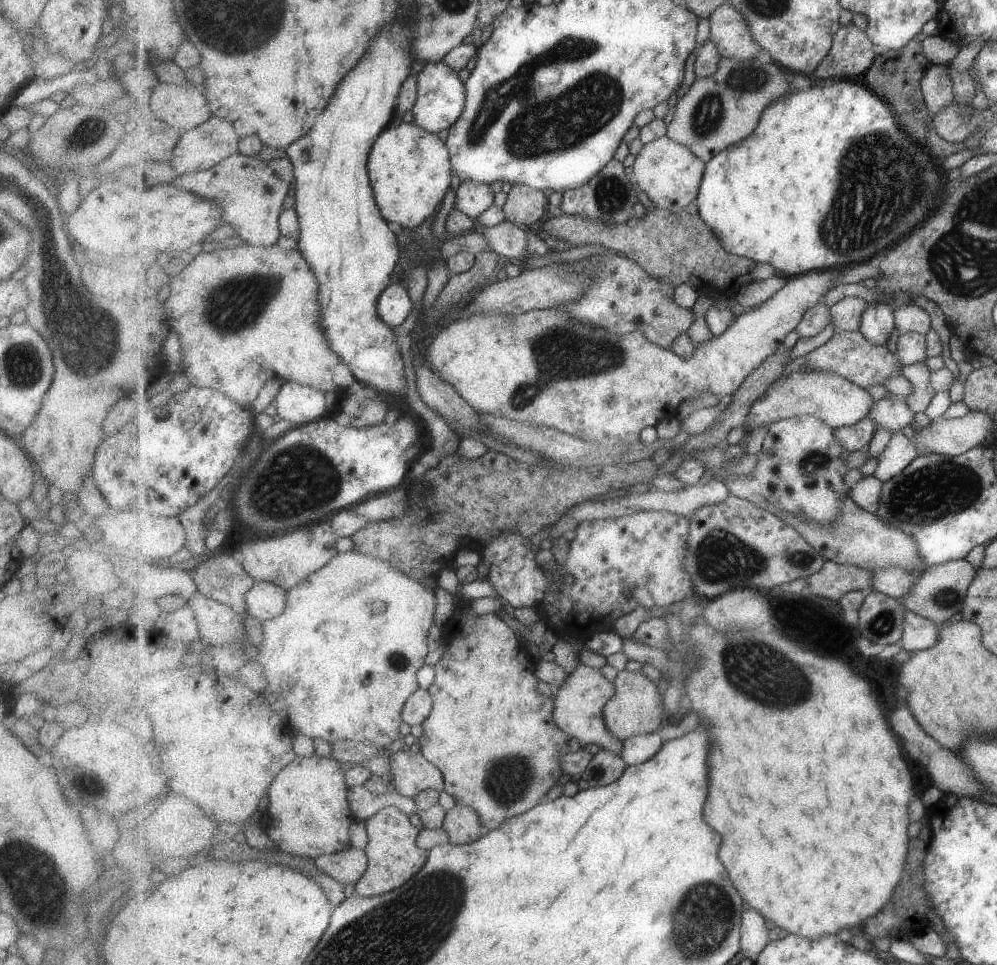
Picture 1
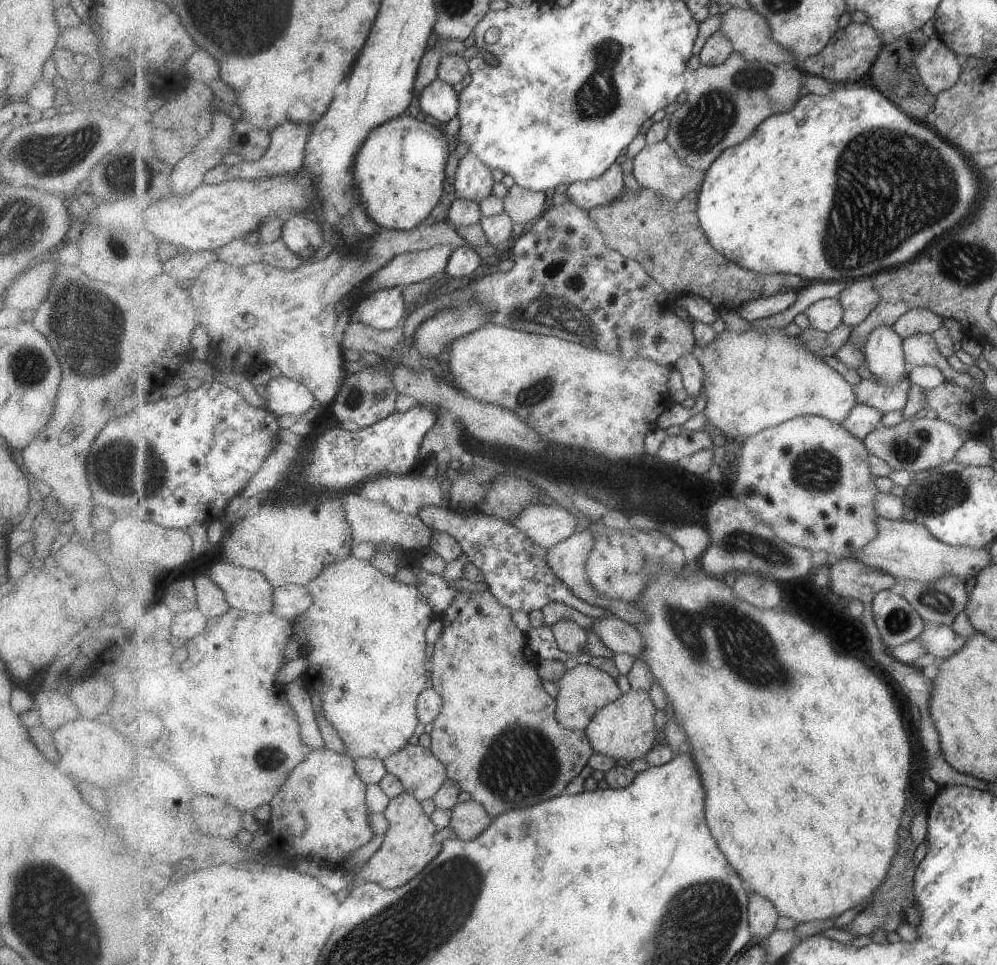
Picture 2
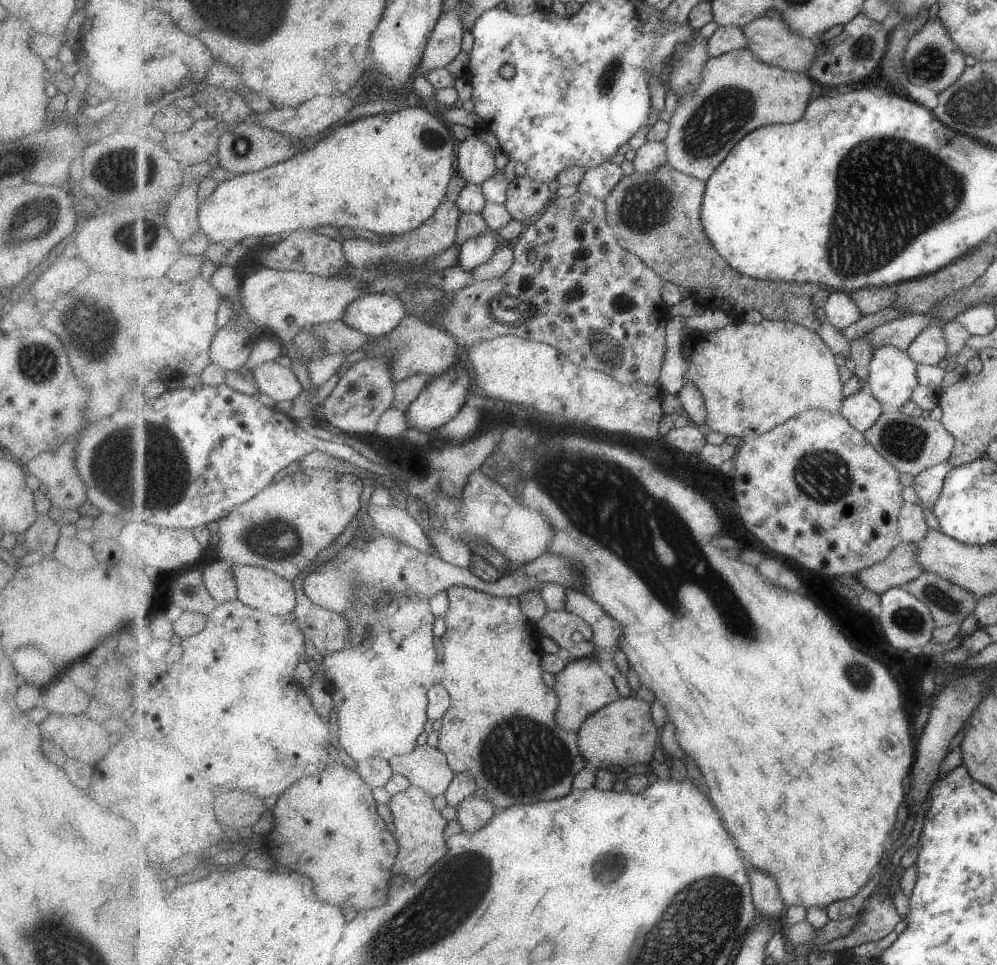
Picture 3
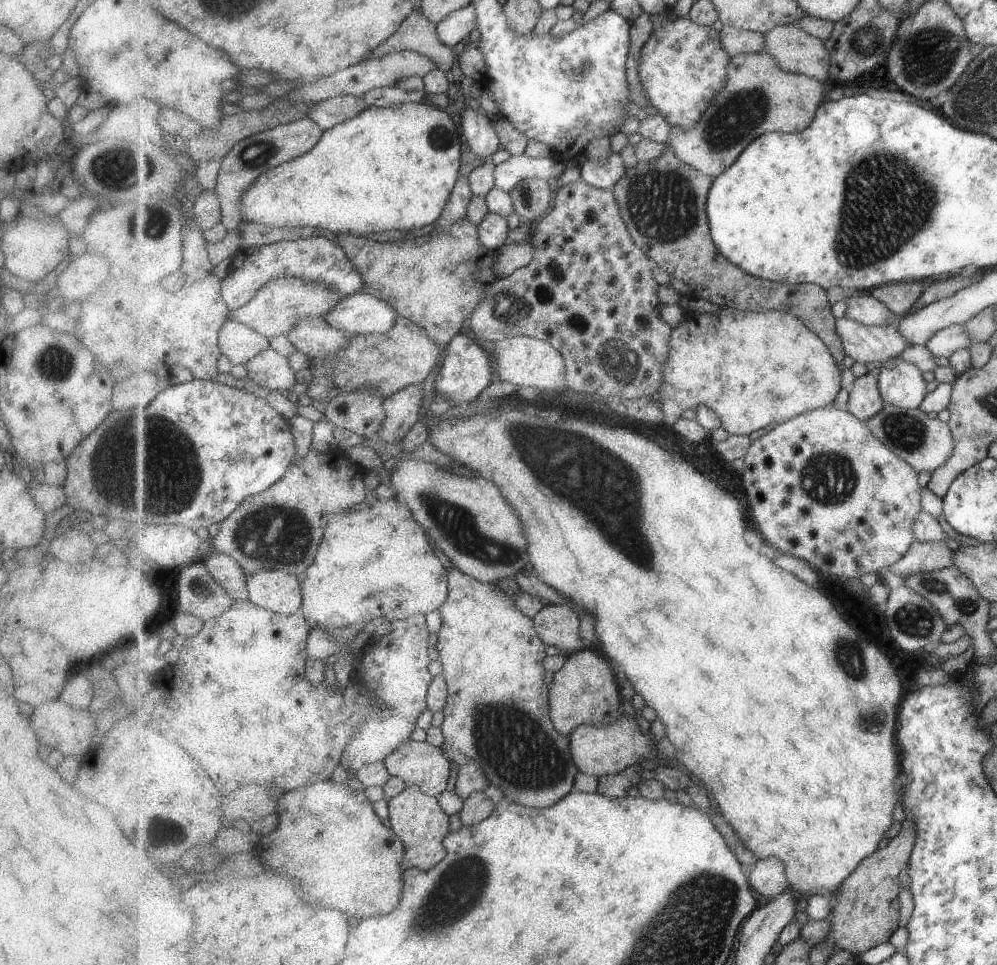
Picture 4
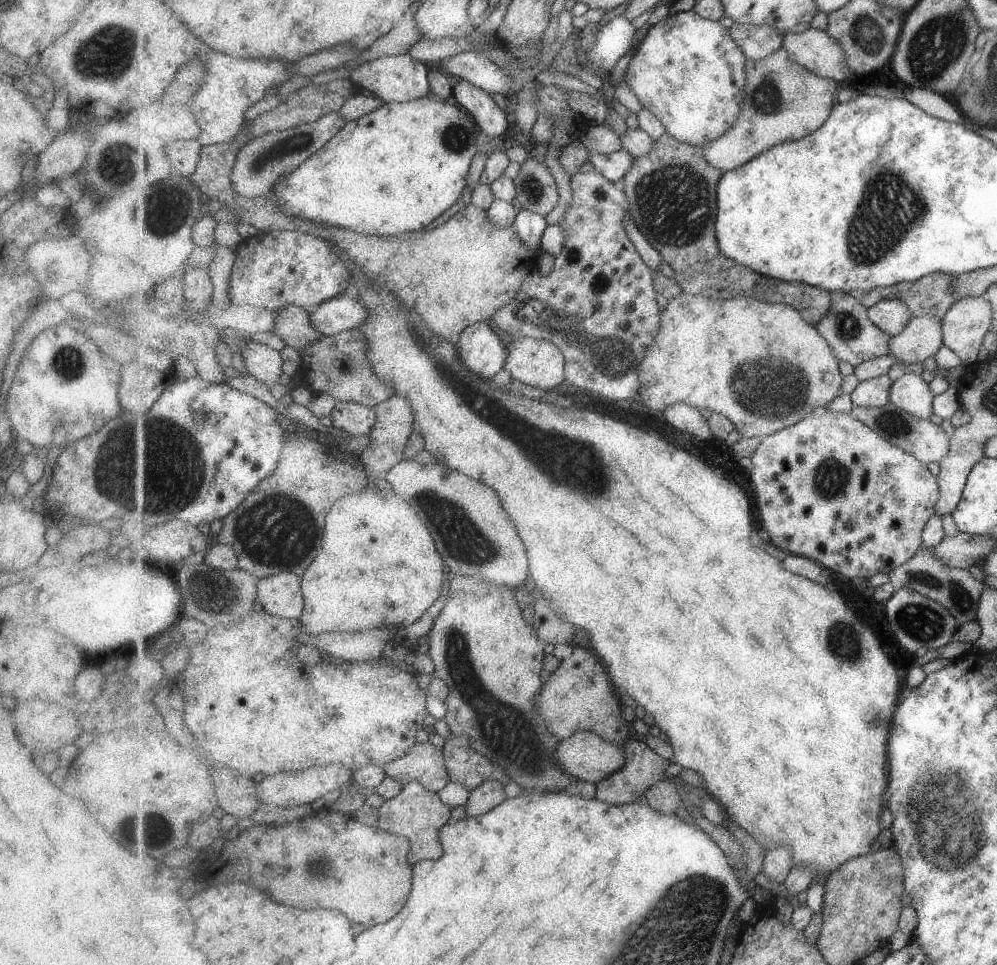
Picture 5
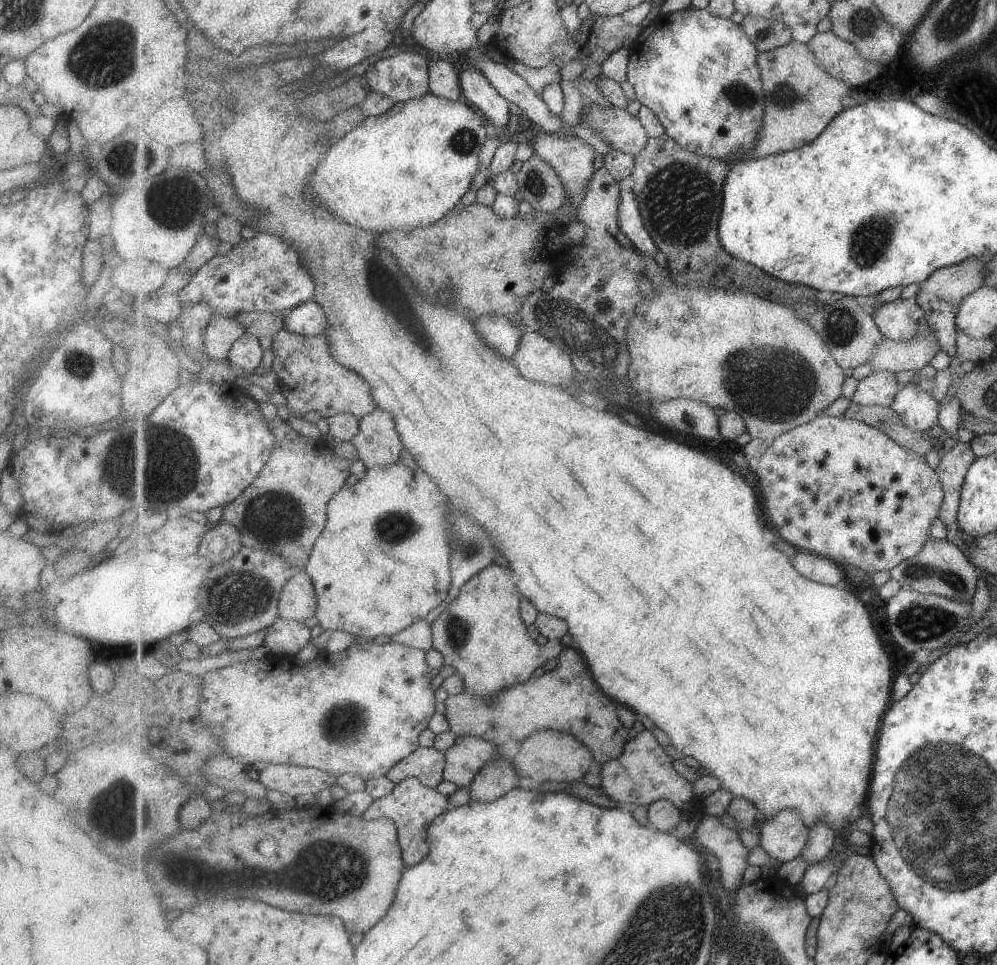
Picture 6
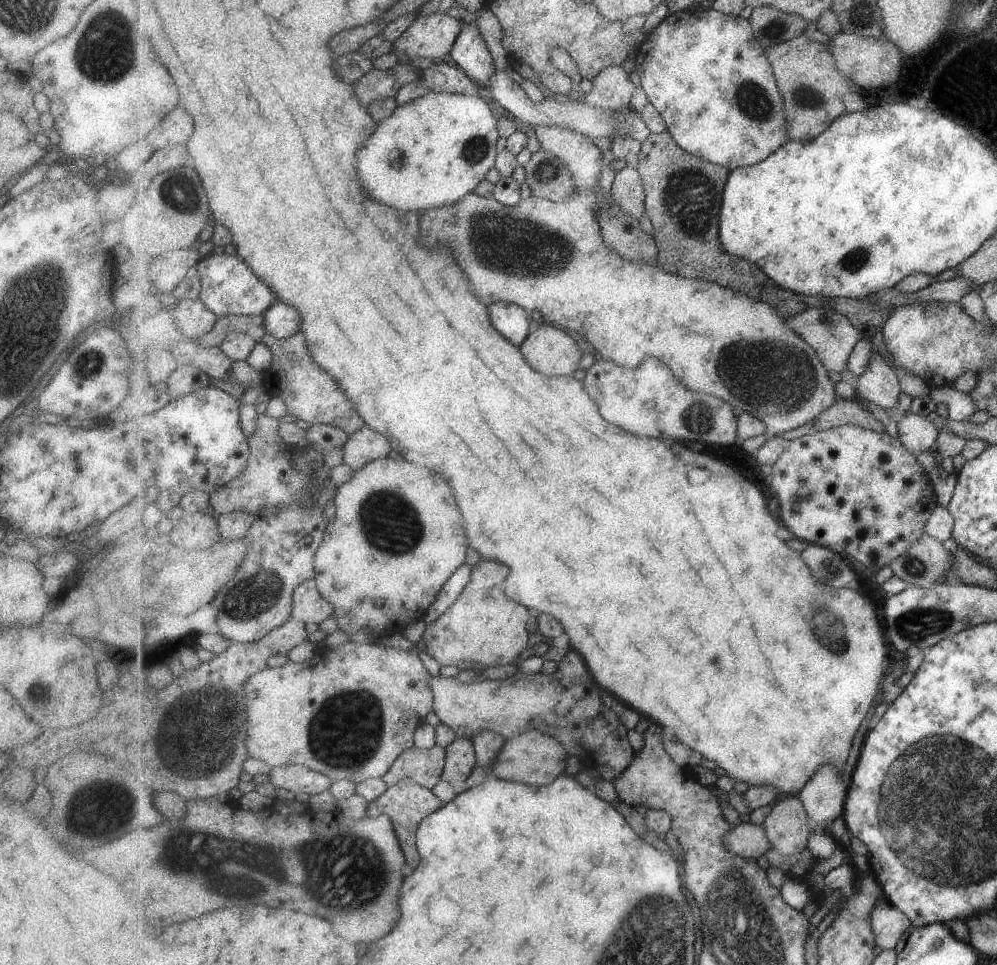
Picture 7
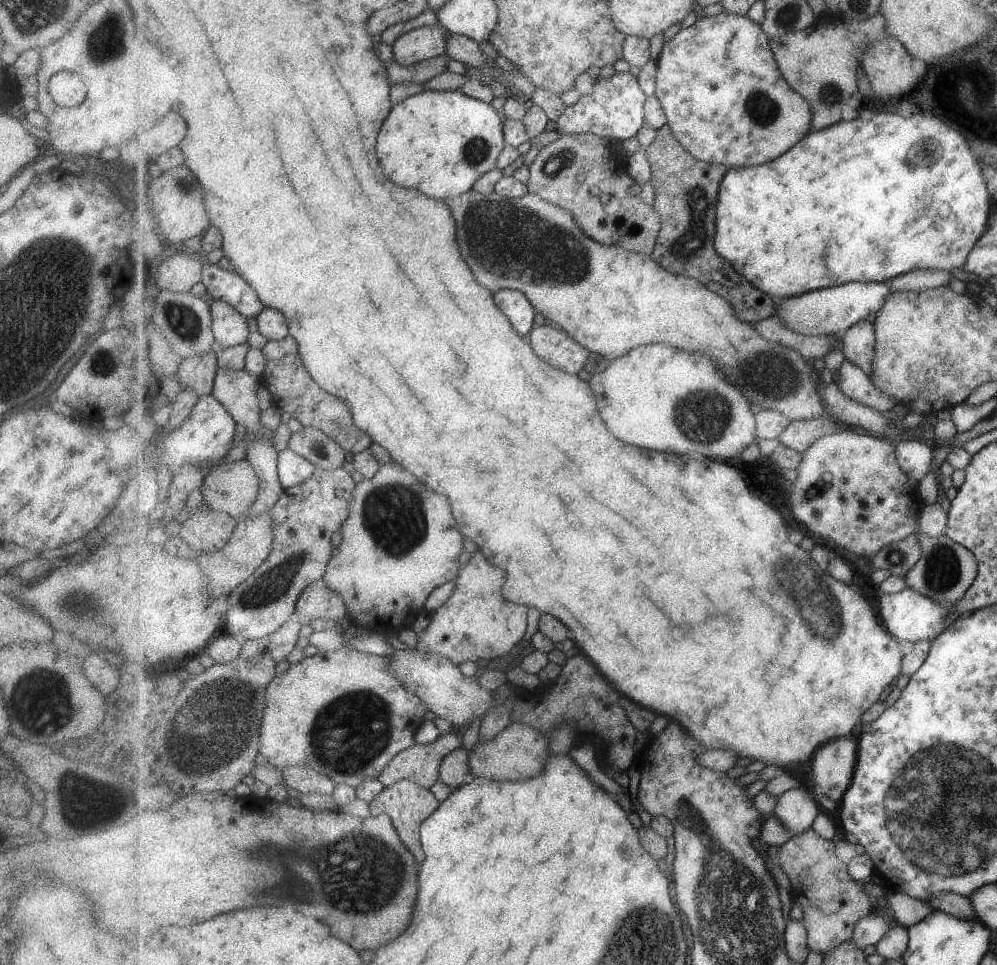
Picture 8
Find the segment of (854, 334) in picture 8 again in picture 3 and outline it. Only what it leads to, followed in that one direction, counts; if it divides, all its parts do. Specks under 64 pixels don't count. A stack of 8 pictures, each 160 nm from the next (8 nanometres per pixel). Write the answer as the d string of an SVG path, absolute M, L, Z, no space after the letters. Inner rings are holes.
M865 384L859 392L844 399L839 413L865 434L884 412L881 410L881 402L871 392L871 387Z

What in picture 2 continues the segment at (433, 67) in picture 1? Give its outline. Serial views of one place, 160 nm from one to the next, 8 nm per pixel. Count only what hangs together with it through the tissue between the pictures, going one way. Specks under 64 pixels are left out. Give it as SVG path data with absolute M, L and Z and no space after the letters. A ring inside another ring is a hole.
M439 78L426 86L419 96L421 110L444 123L458 116L459 99L455 88Z

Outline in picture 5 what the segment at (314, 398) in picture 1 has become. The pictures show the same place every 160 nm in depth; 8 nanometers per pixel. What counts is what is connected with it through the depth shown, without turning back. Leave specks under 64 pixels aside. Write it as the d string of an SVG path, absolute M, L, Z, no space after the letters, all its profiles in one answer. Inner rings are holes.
M249 341L242 352L248 374L256 376L263 383L277 384L279 376L283 374L282 352L277 348L270 348L257 342Z

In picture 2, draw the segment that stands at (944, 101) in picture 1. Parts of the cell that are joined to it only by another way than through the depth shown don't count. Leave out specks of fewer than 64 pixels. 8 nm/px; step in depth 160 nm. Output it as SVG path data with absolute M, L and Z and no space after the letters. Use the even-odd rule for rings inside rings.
M934 32L915 56L915 66L927 88L937 96L939 92L951 88L958 80L959 62L955 53Z

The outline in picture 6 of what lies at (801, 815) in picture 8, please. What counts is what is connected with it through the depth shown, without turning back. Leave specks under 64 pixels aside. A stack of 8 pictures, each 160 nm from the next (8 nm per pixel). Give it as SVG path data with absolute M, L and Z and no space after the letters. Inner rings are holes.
M781 810L760 823L760 845L771 858L784 864L799 857L809 840L810 830L797 810Z

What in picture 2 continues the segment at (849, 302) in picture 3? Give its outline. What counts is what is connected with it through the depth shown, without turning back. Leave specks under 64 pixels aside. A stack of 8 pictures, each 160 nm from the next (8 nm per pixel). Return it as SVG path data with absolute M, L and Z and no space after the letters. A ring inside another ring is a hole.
M839 295L818 300L805 310L805 314L810 318L811 327L825 332L835 330L844 322L844 308Z

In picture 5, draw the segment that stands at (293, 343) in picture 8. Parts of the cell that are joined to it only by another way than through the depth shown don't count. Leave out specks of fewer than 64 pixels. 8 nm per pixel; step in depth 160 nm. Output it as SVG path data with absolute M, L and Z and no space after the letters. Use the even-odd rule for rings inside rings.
M363 328L315 339L315 342L300 352L303 362L298 369L298 383L303 384L313 395L326 392L336 402L355 401L373 408L375 404L390 399L395 393L389 390L387 383L380 379L370 363L369 346L369 338Z

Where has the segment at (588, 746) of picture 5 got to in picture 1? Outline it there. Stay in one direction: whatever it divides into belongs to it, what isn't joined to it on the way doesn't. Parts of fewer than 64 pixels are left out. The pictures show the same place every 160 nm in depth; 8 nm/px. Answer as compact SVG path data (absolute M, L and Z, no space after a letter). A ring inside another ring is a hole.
M623 670L614 680L617 691L613 699L606 704L604 717L609 730L623 742L633 735L646 735L661 728L666 721L666 709L663 697L657 690L657 684L645 678L641 672L632 673Z

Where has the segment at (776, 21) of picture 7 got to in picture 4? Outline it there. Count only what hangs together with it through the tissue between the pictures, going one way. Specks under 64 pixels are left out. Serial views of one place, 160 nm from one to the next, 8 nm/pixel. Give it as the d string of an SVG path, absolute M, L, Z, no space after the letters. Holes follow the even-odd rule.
M724 25L720 30L722 43L732 57L747 53L756 55L766 48L766 36L759 31L748 31Z

